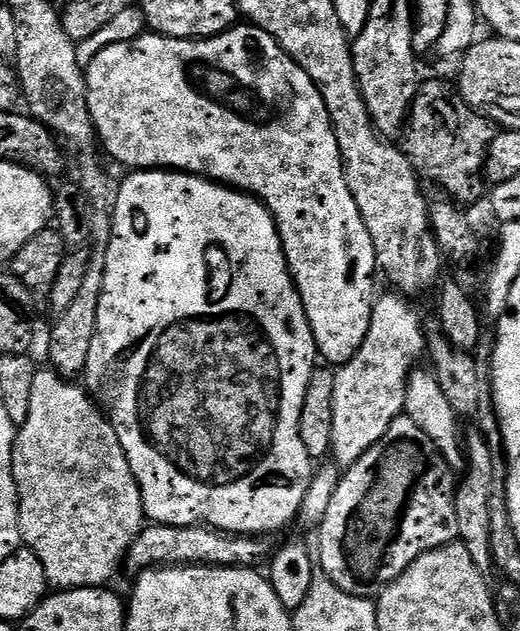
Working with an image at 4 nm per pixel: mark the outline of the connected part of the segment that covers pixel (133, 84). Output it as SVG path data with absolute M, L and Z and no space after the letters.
M239 23L234 27L217 34L215 37L202 39L188 39L186 37L164 37L162 33L144 32L131 41L122 41L116 45L105 47L101 55L97 55L86 66L87 106L95 124L98 140L107 148L107 153L115 161L120 161L131 171L144 169L165 169L168 171L182 171L206 177L216 183L222 183L230 188L238 189L267 206L271 218L279 232L283 244L283 254L287 260L287 267L291 277L295 280L295 289L303 300L303 310L309 319L309 327L313 331L313 339L318 356L328 366L338 367L349 363L353 355L369 335L371 322L371 307L377 300L375 293L375 277L377 266L375 263L375 248L373 239L365 227L365 219L361 219L361 211L357 211L357 203L343 177L343 156L337 143L335 128L331 122L329 111L319 94L319 88L309 79L309 75L298 63L292 59L265 30L250 23Z

